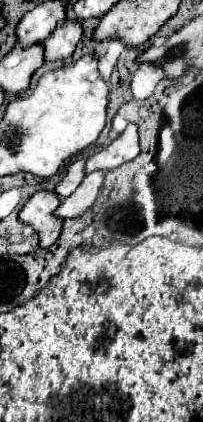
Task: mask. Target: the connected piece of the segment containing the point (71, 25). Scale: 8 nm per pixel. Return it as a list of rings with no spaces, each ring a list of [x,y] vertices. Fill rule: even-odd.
[[[64,20],[46,40],[44,40],[44,60],[68,58],[82,38],[80,20]]]

